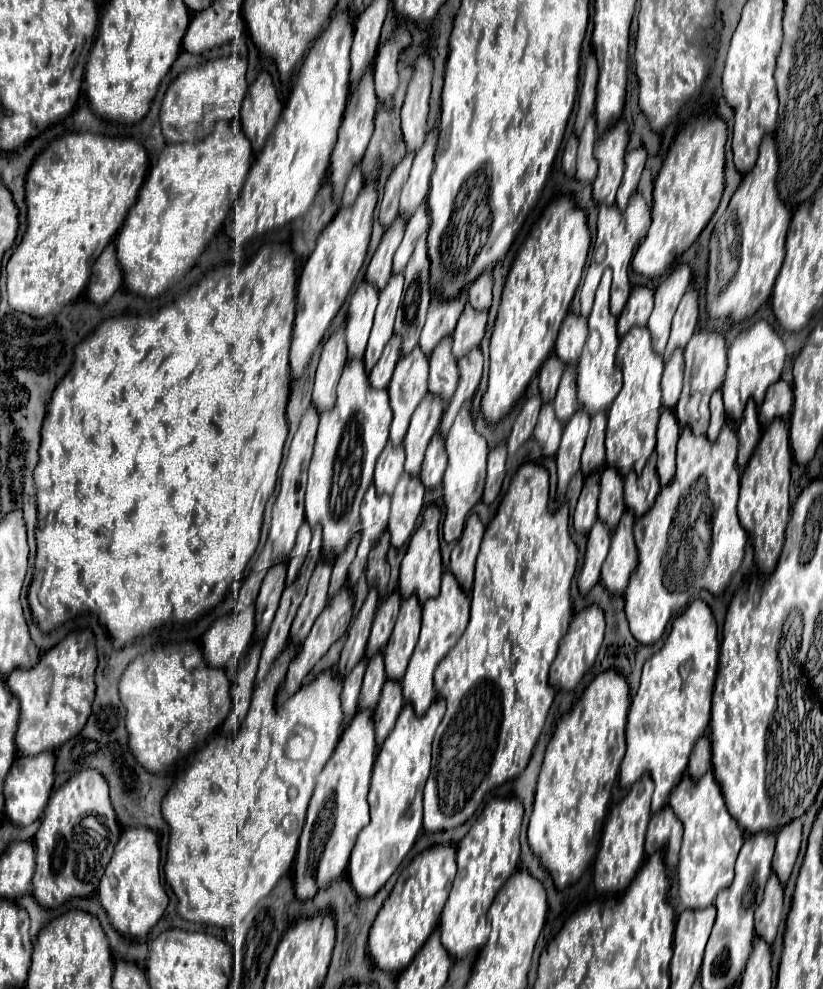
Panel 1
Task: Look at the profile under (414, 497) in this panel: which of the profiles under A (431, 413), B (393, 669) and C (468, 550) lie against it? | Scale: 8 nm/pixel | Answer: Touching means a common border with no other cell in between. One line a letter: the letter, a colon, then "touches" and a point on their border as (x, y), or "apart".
A: touches (411, 473)
B: apart
C: apart

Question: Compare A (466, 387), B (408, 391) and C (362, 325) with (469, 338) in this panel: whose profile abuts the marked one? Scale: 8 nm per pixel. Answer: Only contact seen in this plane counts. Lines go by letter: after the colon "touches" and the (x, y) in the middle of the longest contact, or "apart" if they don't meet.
A: touches (467, 351)
B: apart
C: apart

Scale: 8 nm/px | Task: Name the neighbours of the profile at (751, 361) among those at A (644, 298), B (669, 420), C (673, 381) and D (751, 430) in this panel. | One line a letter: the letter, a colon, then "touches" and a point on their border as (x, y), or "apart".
A: apart
B: apart
C: apart
D: touches (744, 408)

